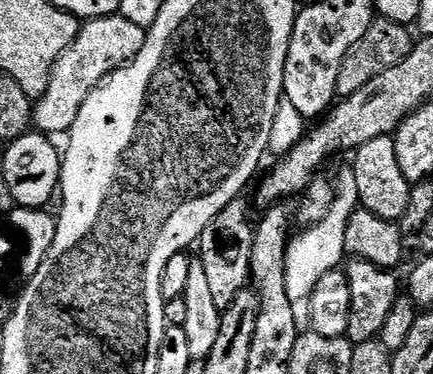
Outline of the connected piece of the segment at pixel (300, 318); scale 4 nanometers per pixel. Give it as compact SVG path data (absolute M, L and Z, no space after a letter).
M345 166L338 176L335 176L333 186L333 201L327 210L327 216L317 224L308 225L301 233L294 235L289 241L287 258L285 259L285 277L287 278L287 298L291 298L291 311L295 313L295 326L298 330L309 328L311 318L311 294L315 294L315 286L323 274L331 274L342 267L346 259L343 238L347 234L347 222L351 214L357 211L361 199L359 186L355 183L352 167Z

